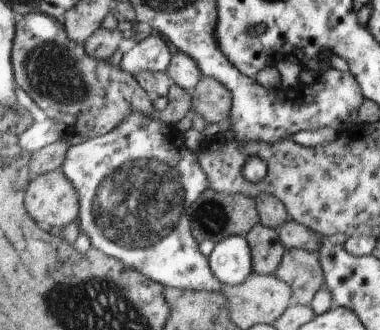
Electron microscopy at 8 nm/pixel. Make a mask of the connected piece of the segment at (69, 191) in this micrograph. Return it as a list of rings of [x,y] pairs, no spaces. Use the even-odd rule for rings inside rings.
[[[60,168],[32,179],[25,206],[38,222],[62,229],[78,214],[76,191]]]

